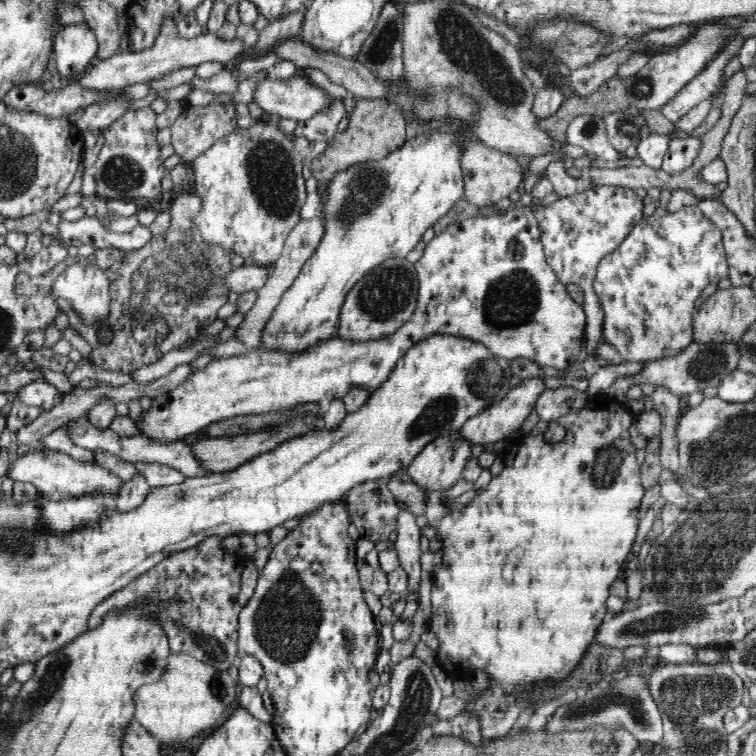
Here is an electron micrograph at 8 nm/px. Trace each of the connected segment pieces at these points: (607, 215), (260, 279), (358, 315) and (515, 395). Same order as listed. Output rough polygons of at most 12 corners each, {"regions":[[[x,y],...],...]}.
{"regions":[[[634,189],[533,206],[548,265],[584,291],[586,355],[602,341],[593,280],[643,219]],[[242,265],[230,270],[222,283],[243,293],[262,288],[270,266]],[[396,257],[346,295],[336,335],[391,336],[413,316],[414,263]],[[522,379],[459,430],[471,446],[505,444],[547,390]]]}

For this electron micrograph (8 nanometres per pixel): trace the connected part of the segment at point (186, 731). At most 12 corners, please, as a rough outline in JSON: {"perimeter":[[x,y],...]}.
{"perimeter":[[171,652],[133,718],[164,746],[220,726],[237,685]]}

